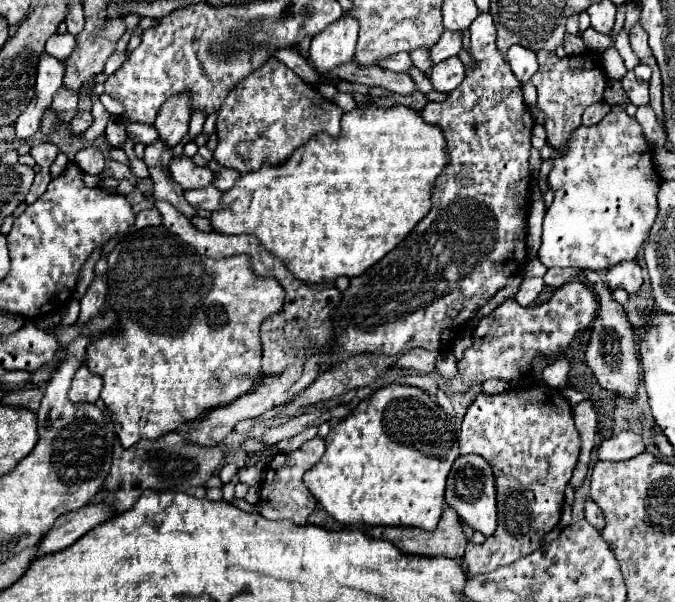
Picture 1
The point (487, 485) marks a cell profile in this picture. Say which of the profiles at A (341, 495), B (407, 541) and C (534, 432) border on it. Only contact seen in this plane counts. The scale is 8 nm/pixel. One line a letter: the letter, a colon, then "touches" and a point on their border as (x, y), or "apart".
A: touches (446, 480)
B: touches (456, 511)
C: touches (495, 486)

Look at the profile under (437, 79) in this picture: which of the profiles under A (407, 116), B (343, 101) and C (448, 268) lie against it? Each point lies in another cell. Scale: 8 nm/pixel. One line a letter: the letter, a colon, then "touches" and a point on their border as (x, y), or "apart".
A: apart
B: apart
C: touches (461, 83)

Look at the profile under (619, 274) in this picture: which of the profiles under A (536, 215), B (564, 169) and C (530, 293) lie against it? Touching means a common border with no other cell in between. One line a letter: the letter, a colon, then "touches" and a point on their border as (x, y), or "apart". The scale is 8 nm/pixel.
A: apart
B: touches (617, 263)
C: apart

